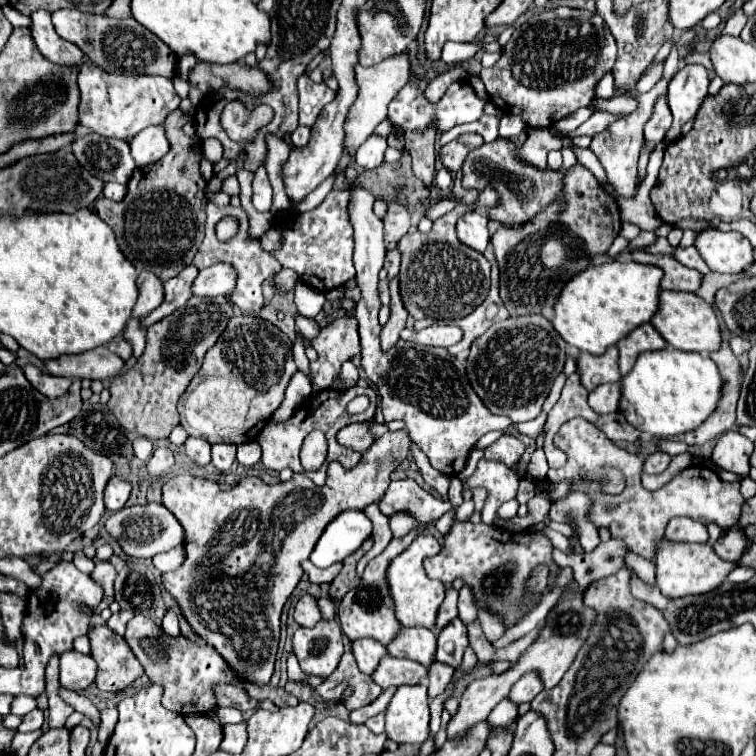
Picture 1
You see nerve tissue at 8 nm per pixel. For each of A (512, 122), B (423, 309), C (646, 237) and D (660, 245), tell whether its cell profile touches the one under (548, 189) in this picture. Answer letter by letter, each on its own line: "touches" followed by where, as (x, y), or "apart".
A: touches (504, 138)
B: touches (497, 191)
C: apart
D: apart

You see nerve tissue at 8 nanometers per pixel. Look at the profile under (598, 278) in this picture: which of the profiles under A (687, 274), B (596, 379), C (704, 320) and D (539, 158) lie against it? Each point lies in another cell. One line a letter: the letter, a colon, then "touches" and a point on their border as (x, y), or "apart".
A: touches (654, 266)
B: touches (599, 354)
C: touches (658, 306)
D: apart

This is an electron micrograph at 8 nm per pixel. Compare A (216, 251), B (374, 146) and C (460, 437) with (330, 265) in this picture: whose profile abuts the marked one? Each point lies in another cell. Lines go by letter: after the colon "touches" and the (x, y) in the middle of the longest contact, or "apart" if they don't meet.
A: touches (276, 260)
B: apart
C: touches (353, 232)

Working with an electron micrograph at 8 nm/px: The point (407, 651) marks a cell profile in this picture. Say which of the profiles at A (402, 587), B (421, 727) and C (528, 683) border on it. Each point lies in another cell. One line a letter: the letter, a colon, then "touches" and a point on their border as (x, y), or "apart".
A: touches (419, 626)
B: apart
C: apart

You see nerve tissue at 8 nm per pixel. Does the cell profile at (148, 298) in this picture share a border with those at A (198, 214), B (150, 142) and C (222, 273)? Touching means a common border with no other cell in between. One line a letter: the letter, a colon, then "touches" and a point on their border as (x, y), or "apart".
A: touches (152, 272)
B: apart
C: apart

